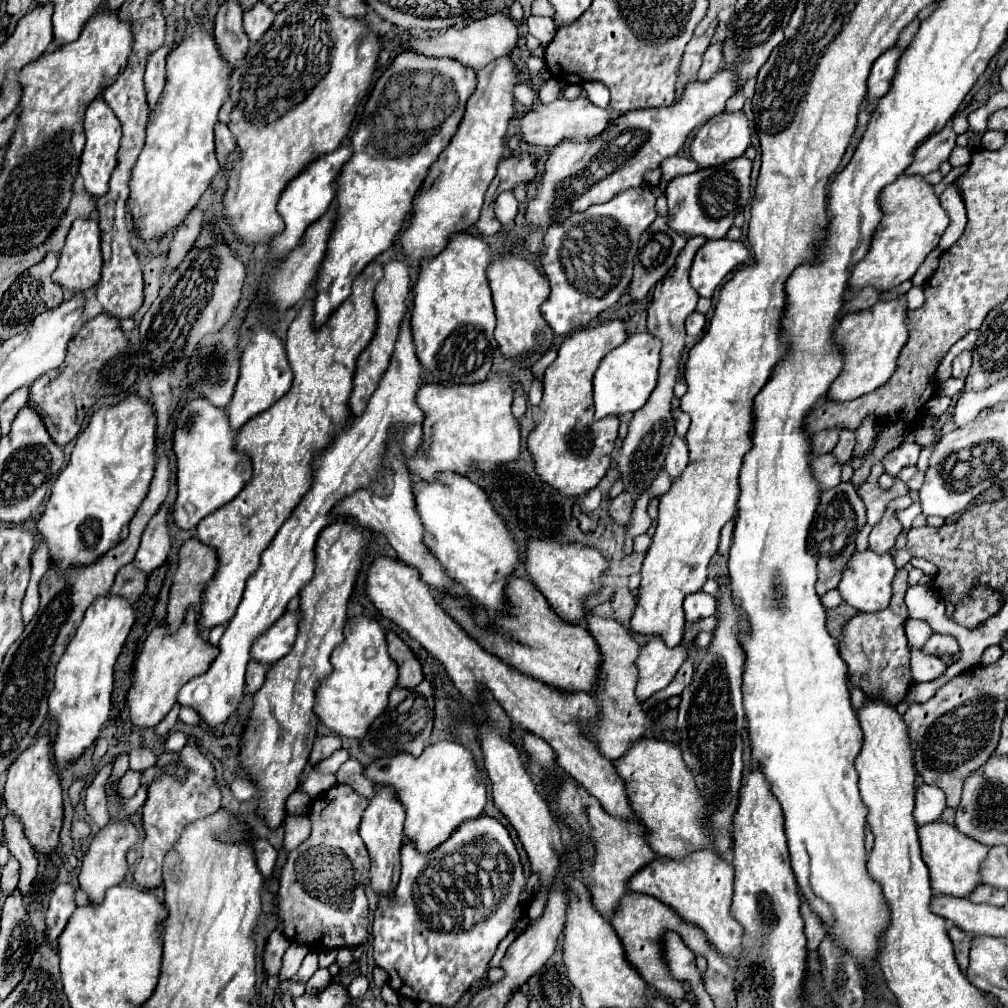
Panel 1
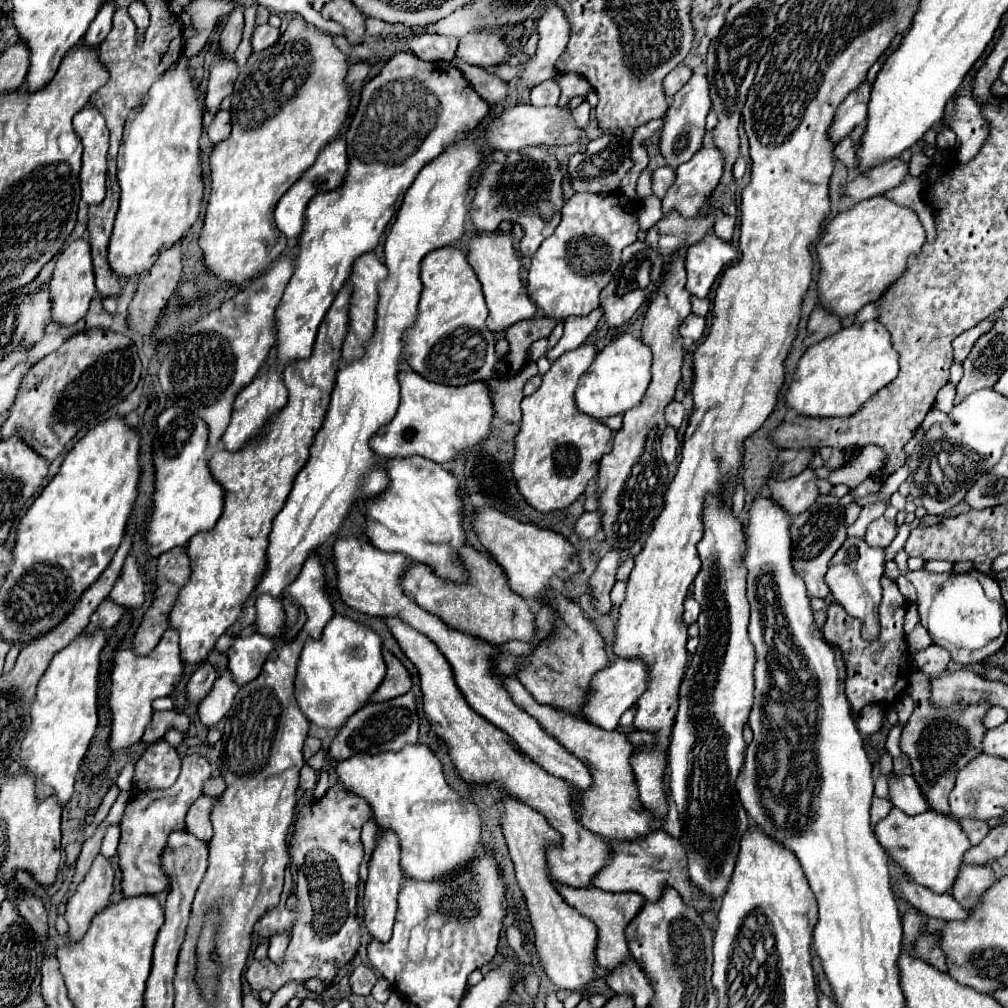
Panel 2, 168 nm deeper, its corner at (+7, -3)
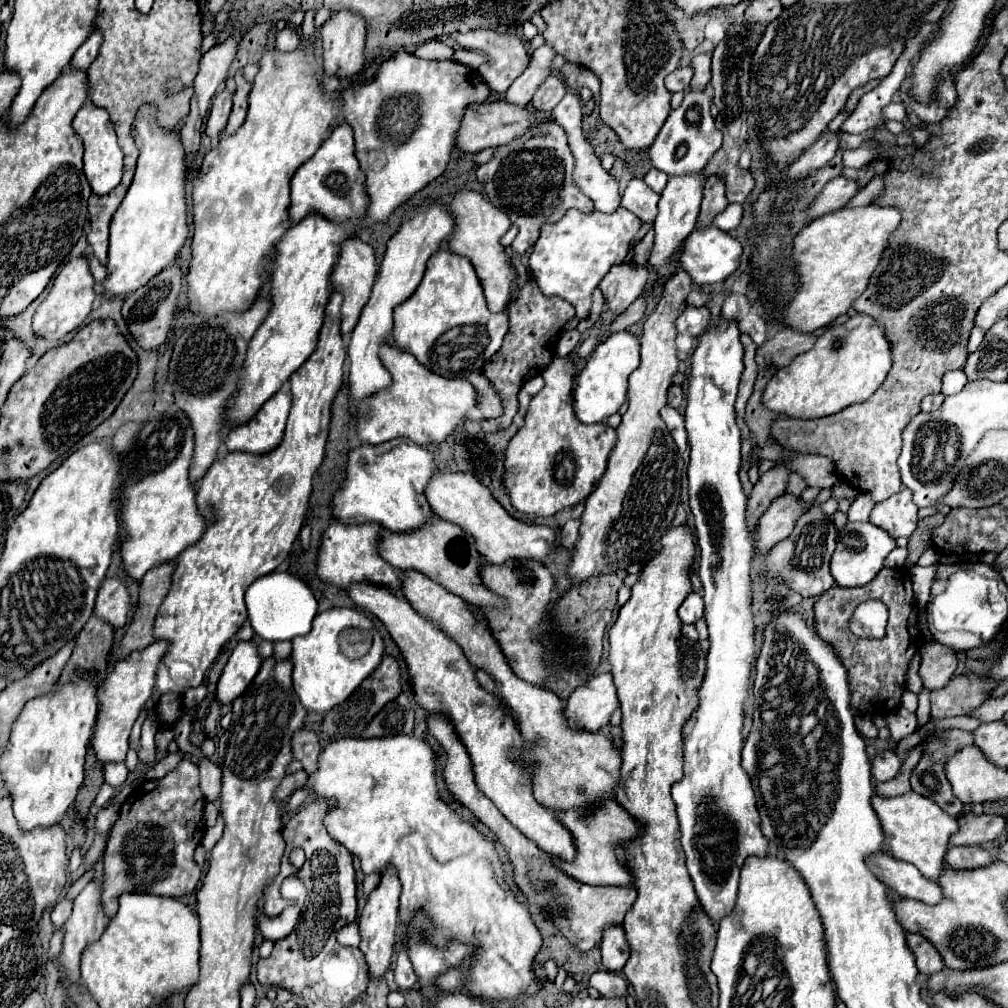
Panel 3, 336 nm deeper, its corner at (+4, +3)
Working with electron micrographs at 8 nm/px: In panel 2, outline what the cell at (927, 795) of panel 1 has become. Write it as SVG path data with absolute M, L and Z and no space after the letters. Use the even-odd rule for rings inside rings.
M889 776L889 796L893 806L903 810L907 816L915 816L929 810L929 802L913 776Z

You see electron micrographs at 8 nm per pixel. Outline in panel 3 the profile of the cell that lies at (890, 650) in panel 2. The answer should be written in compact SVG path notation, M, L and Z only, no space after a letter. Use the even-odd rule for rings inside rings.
M882 568L880 576L876 576L870 584L866 586L858 586L858 588L842 588L842 586L832 586L828 592L824 592L824 596L818 598L818 602L814 604L814 628L816 634L828 642L830 646L834 646L834 652L838 656L838 660L842 662L842 666L848 672L848 686L850 686L850 706L854 710L860 712L878 712L880 708L884 708L884 712L890 712L894 708L900 706L900 696L906 690L906 668L908 668L908 660L914 656L914 652L918 650L918 646L914 644L914 634L918 634L916 630L916 602L914 602L914 592L912 592L912 578L910 578L910 570L908 568ZM867 600L880 600L888 606L890 610L890 620L888 620L888 632L882 640L862 640L858 636L854 636L848 628L848 620L854 612L854 608L860 602Z

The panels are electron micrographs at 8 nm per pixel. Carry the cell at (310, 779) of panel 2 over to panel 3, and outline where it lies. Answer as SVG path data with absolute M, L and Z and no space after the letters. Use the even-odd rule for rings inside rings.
M300 770L300 772L296 772L296 774L290 774L290 776L286 776L280 784L278 784L278 788L276 788L276 800L280 800L280 802L284 802L294 790L296 790L296 784L300 784L302 780L306 778L306 772L304 770Z

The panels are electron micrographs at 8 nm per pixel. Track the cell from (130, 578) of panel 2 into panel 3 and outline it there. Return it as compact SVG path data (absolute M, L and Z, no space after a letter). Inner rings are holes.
M116 578L104 580L98 590L94 614L102 622L108 622L112 628L122 628L126 624L128 610L130 610L128 588Z

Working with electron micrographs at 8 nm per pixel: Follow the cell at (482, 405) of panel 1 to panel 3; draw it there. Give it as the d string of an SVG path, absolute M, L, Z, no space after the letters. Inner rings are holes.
M382 344L380 360L392 376L388 388L368 396L356 414L354 428L360 442L382 444L392 438L410 438L416 444L438 444L466 418L466 410L476 406L476 392L466 378L442 378L432 374L418 360L398 346Z

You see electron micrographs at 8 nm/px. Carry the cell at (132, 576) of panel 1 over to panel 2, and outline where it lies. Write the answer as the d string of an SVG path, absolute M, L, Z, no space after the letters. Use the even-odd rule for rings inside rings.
M105 598L101 602L101 606L93 612L91 622L89 622L89 630L93 630L93 626L105 626L105 630L111 628L111 626L115 626L119 622L123 610L125 610L123 606L115 604L111 598Z

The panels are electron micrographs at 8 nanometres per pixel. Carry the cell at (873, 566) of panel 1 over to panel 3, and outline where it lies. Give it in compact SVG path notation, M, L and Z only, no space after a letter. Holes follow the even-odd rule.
M848 522L840 532L836 540L836 550L830 562L832 576L838 586L854 588L854 586L864 586L874 580L874 576L884 568L884 558L896 548L896 540L888 536L882 528L870 524L870 522Z

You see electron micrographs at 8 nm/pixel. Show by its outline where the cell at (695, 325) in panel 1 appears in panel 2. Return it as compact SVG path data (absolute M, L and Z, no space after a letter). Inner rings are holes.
M689 314L689 316L683 320L679 332L681 332L683 338L699 340L699 338L703 336L703 332L705 332L705 318L695 316L695 314Z

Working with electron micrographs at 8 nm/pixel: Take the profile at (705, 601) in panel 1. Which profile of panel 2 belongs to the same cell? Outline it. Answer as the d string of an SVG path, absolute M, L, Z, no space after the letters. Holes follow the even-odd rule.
M687 596L683 606L685 606L685 610L683 610L683 620L685 620L687 624L693 624L693 622L697 620L697 616L699 616L699 604L697 604L697 600L695 600L693 596Z

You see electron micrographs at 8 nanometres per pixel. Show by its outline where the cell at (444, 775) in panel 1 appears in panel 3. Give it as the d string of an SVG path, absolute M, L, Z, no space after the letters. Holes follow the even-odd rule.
M398 734L398 736L384 736L384 738L366 738L366 740L362 740L362 738L338 738L338 740L330 742L330 744L320 752L318 758L320 758L320 760L318 760L318 770L316 770L314 774L308 774L306 782L304 782L302 786L298 786L298 788L308 790L308 792L314 794L316 800L320 800L320 802L322 802L322 800L324 800L324 802L326 802L326 800L332 800L332 802L334 802L332 806L328 806L328 812L326 812L326 816L324 816L324 826L326 826L328 834L330 834L336 842L340 842L342 846L346 846L346 848L352 852L352 856L360 858L360 862L362 862L362 872L364 872L364 874L374 874L374 872L382 874L388 866L394 866L396 872L398 872L398 880L402 882L400 916L398 916L398 918L400 918L398 924L400 924L400 932L402 932L402 936L400 936L400 950L402 950L402 952L398 952L396 968L394 968L396 984L398 984L400 988L414 988L414 986L418 984L418 976L416 976L416 972L414 972L414 968L412 968L412 962L410 962L410 958L408 958L408 954L406 954L406 940L408 940L408 938L406 938L404 932L406 932L406 928L410 926L412 918L414 918L418 912L424 912L424 914L430 918L430 928L426 930L426 936L428 936L428 942L430 942L430 944L434 944L436 948L446 948L446 944L450 944L452 940L458 940L460 944L470 944L470 946L474 946L472 956L470 956L466 962L462 962L462 968L466 970L464 990L466 990L470 996L474 996L474 998L484 998L484 1000L490 1000L490 1002L492 1002L492 1000L496 1000L496 1002L508 1002L508 1000L516 1000L516 998L520 998L520 996L532 996L532 994L540 992L546 980L540 980L540 978L538 978L538 974L534 972L534 964L532 964L532 962L534 962L534 958L536 958L536 954L538 954L538 950L540 950L540 946L542 946L542 936L540 936L538 928L534 926L528 908L526 908L524 904L520 904L520 902L516 900L516 896L510 892L510 888L506 886L506 882L504 882L504 872L502 872L502 864L500 864L498 854L496 854L496 850L494 850L494 842L488 840L486 836L482 836L470 822L466 822L460 814L456 814L448 804L444 804L444 802L438 798L438 788L436 788L436 780L434 780L434 752L430 750L430 746L428 746L426 742L414 738L414 736L404 736L404 734Z

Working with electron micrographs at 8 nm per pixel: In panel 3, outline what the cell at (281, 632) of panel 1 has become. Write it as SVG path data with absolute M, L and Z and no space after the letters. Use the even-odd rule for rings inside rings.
M240 642L228 664L224 666L224 672L218 680L218 690L216 690L216 700L220 704L232 704L238 696L244 694L244 690L250 686L254 676L260 670L260 656L256 650L254 642Z

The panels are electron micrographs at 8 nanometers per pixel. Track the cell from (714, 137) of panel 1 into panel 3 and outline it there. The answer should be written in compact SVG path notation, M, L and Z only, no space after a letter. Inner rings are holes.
M674 176L668 178L668 184L664 192L660 194L658 202L658 216L654 222L654 248L650 254L648 264L656 270L656 278L670 278L676 272L676 264L672 256L676 256L682 248L682 242L688 238L688 234L696 228L698 212L700 212L700 202L702 202L702 190L704 190L704 178L700 176Z

